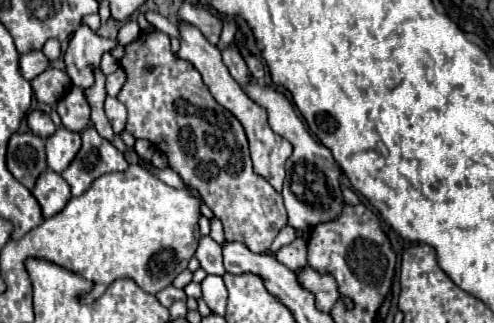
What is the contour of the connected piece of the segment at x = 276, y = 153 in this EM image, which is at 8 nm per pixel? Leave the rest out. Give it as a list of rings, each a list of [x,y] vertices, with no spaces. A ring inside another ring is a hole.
[[[178,21],[176,25],[178,25],[178,31],[180,31],[180,51],[178,51],[180,59],[186,59],[188,63],[192,63],[192,67],[196,67],[196,71],[200,71],[202,81],[206,83],[206,87],[210,89],[214,99],[222,107],[226,107],[242,123],[242,127],[246,129],[248,141],[250,141],[250,153],[252,153],[252,161],[254,161],[254,171],[258,175],[262,175],[280,193],[282,185],[284,185],[284,163],[292,153],[292,145],[270,129],[266,109],[256,105],[252,99],[248,99],[246,93],[242,91],[242,87],[232,79],[232,75],[228,73],[228,69],[222,63],[218,47],[208,43],[206,37],[194,25],[184,23],[184,21]]]

